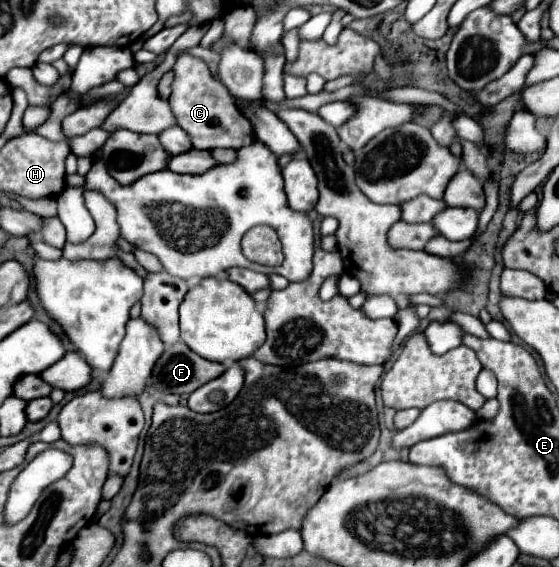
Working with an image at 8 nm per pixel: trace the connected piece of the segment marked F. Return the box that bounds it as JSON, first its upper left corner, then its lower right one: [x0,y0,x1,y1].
[151,343,227,395]

